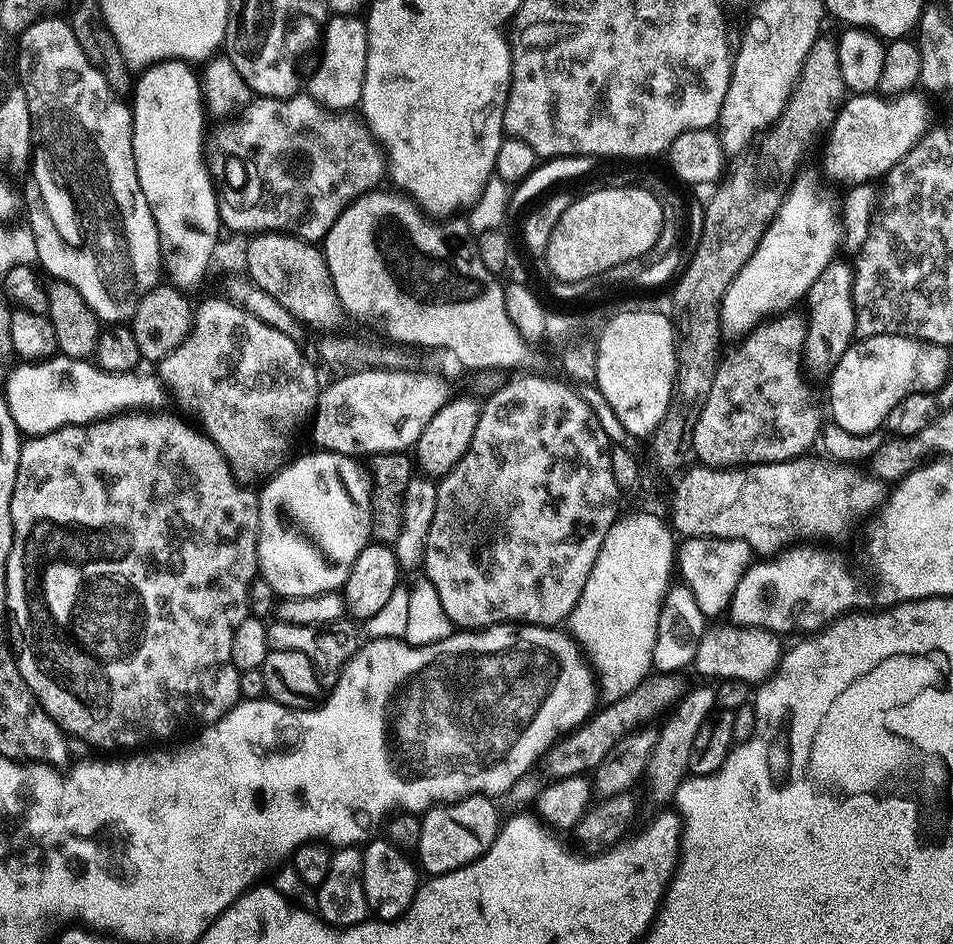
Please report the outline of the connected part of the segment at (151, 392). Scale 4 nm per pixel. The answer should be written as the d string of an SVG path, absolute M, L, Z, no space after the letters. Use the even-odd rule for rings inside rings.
M63 354L60 364L42 360L18 366L8 378L6 399L17 428L28 438L46 435L66 425L88 424L108 415L151 407L162 393L157 379L148 380L135 371L102 371L89 359L72 359Z

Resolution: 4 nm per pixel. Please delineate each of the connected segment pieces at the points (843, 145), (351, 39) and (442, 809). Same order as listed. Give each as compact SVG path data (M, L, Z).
M916 90L888 99L879 94L849 95L823 145L825 174L843 186L866 184L883 178L928 130L928 108L923 98Z
M356 14L333 15L322 29L323 44L324 53L320 56L320 65L317 66L316 73L309 80L307 77L306 80L307 95L326 108L333 110L355 109L362 98L362 86L366 78L367 23Z
M467 796L465 800L441 804L423 813L419 867L423 871L425 868L429 877L441 876L473 864L478 857L486 855L502 830L502 821L492 804L495 803L487 796Z

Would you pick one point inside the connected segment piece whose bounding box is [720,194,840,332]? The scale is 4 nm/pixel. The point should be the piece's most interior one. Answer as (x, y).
(801, 240)

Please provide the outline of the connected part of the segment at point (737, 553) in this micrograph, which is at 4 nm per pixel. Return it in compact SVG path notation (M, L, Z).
M689 536L683 543L684 545L681 548L679 545L678 548L678 572L680 568L681 574L684 575L683 583L691 599L699 606L701 614L706 618L712 618L731 605L739 582L753 563L754 553L747 542L738 538Z

